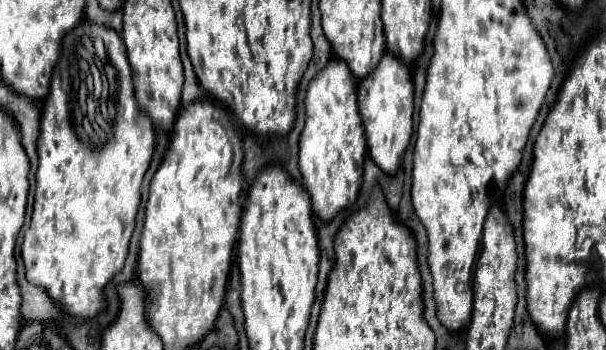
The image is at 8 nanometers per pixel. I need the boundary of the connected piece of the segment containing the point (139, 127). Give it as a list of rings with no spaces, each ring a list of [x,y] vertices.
[[[84,21],[80,27],[76,27],[72,31],[72,35],[78,37],[66,37],[64,39],[64,51],[60,61],[54,67],[52,73],[52,87],[50,87],[50,95],[42,105],[42,133],[38,139],[38,171],[36,171],[36,195],[34,195],[34,213],[32,213],[32,223],[30,229],[24,235],[24,243],[22,243],[22,259],[24,259],[24,267],[26,267],[26,279],[34,281],[36,285],[44,287],[46,293],[50,295],[52,301],[56,301],[68,315],[76,317],[78,321],[86,321],[94,315],[98,315],[100,311],[106,309],[106,295],[104,295],[104,287],[106,283],[120,273],[126,255],[128,255],[128,245],[132,239],[132,231],[134,231],[134,217],[140,205],[140,187],[142,187],[142,179],[150,167],[152,161],[152,153],[154,153],[154,127],[150,125],[150,121],[146,121],[146,117],[142,117],[142,113],[138,113],[138,105],[134,101],[134,87],[132,87],[132,69],[126,57],[126,45],[120,37],[120,33],[110,31],[104,25],[94,25]]]

